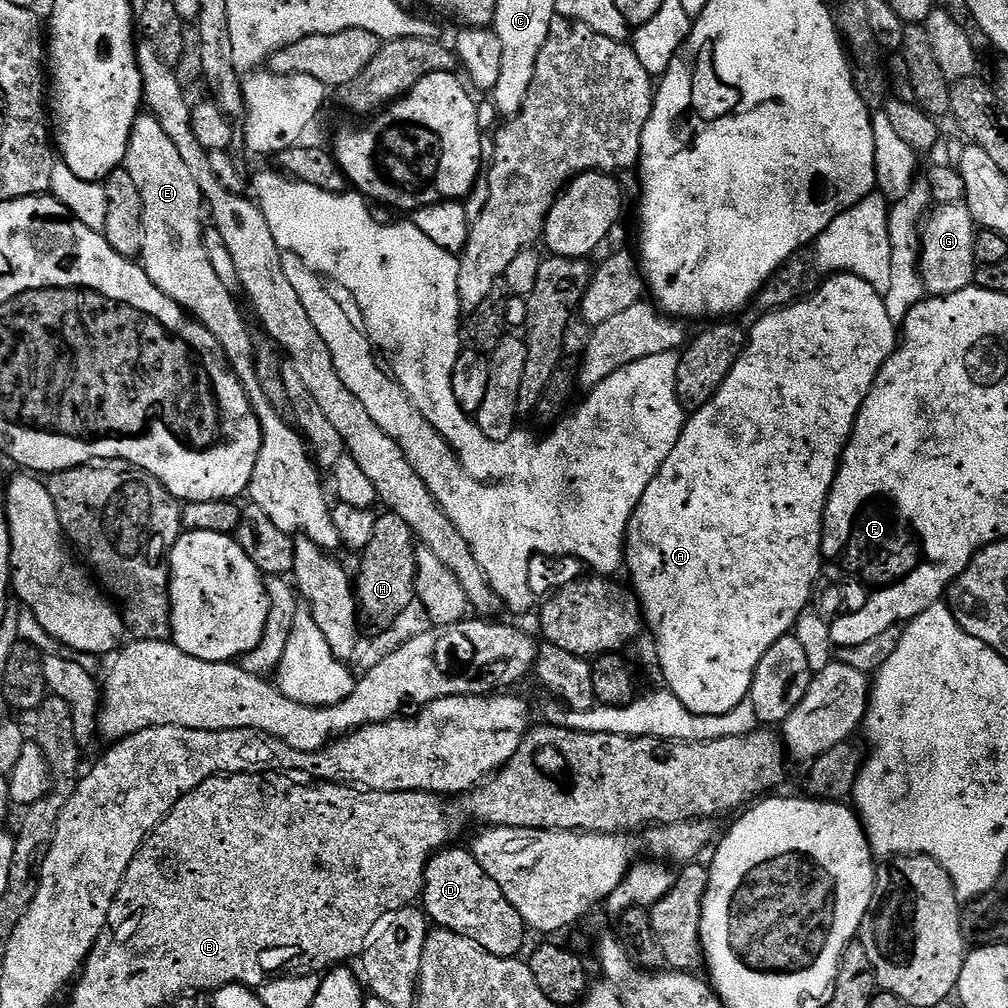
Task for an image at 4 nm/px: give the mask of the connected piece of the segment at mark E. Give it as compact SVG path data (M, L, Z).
M152 115L137 116L128 139L128 152L124 155L123 167L128 169L130 178L134 178L134 186L138 186L138 194L142 194L144 237L139 259L142 261L144 273L148 275L150 282L154 282L154 286L158 286L158 290L162 290L162 294L170 297L179 308L184 309L187 315L191 316L193 320L197 320L206 330L210 330L210 334L214 334L218 346L222 346L228 365L232 367L232 373L246 390L254 414L260 423L262 450L258 450L258 462L254 466L254 474L251 482L248 483L247 491L247 495L252 496L251 503L262 509L269 516L270 522L274 522L274 526L278 526L278 530L289 534L303 534L325 550L339 549L341 542L338 526L334 526L332 508L330 503L328 504L327 498L324 497L323 486L320 485L319 474L321 475L321 473L310 455L310 449L304 437L282 414L278 414L278 410L274 410L270 398L266 398L266 393L262 390L261 383L258 382L254 332L248 329L248 324L244 321L239 306L236 305L237 297L230 290L226 290L226 286L222 286L214 266L210 266L210 258L206 258L204 195L198 190L198 182L194 182L186 162L182 162L174 142L170 142L166 130L162 130L162 126Z

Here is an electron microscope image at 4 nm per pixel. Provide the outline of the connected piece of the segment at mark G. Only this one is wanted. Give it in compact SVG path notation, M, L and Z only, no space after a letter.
M942 204L931 209L930 215L925 219L920 233L920 277L924 283L925 293L929 297L949 296L958 294L958 290L973 287L976 278L976 255L974 242L976 241L977 226L972 220L970 210L963 204Z

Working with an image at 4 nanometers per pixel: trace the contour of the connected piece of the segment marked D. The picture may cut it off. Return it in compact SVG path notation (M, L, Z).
M449 846L439 852L433 852L424 871L424 890L422 908L429 921L437 928L445 928L462 938L470 938L482 950L495 956L516 958L521 955L526 925L524 919L506 902L506 894L478 866L467 847Z

